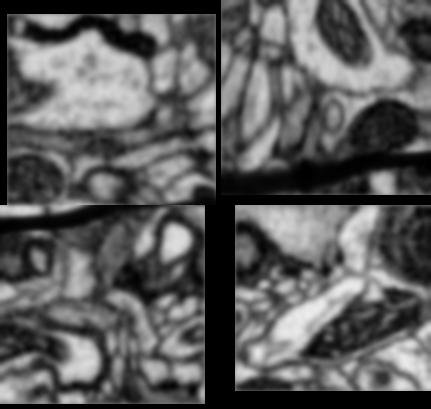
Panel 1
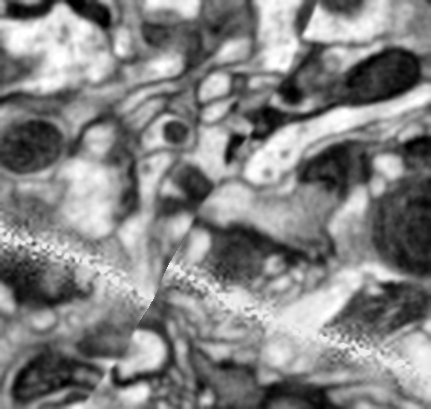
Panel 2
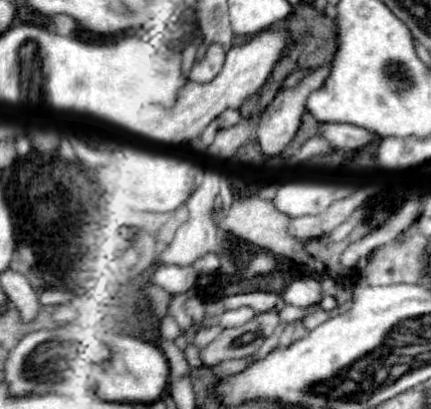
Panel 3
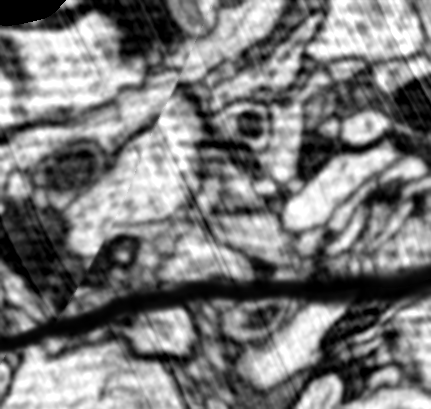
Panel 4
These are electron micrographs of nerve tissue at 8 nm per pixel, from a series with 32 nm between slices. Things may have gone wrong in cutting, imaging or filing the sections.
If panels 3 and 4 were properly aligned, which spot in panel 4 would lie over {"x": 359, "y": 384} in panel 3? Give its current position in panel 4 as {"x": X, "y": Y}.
{"x": 368, "y": 309}

